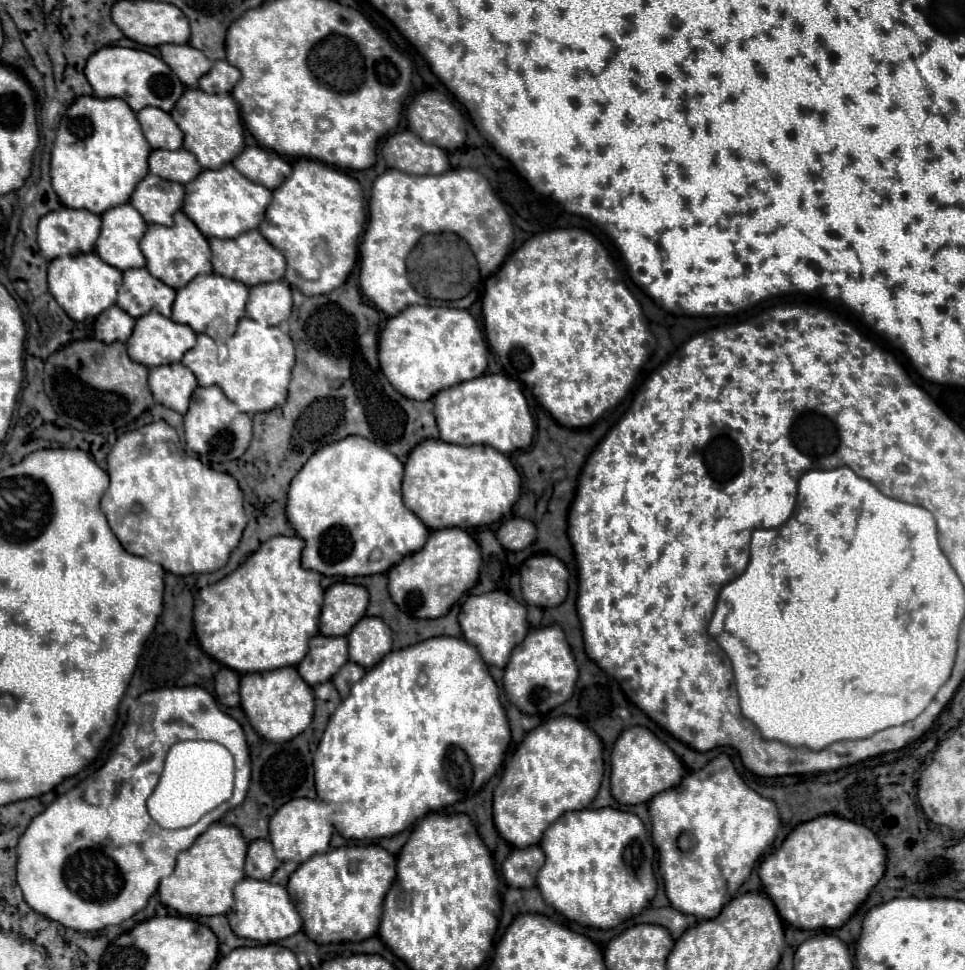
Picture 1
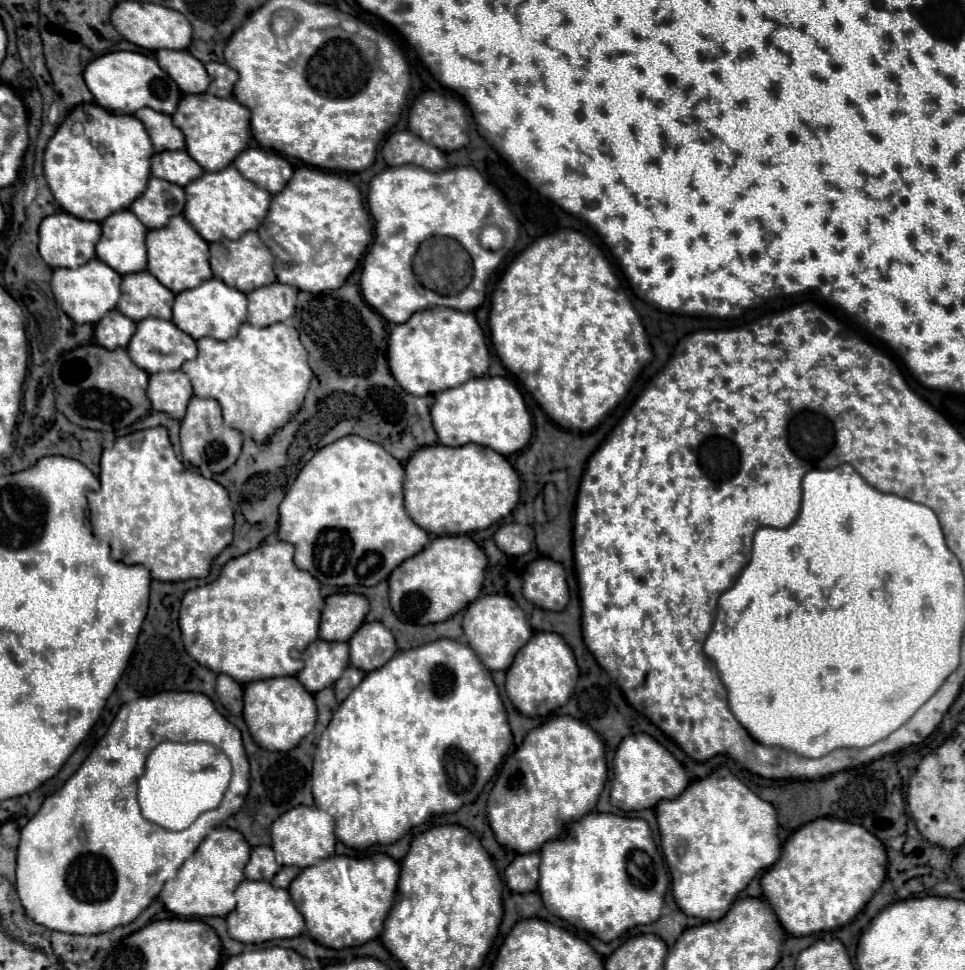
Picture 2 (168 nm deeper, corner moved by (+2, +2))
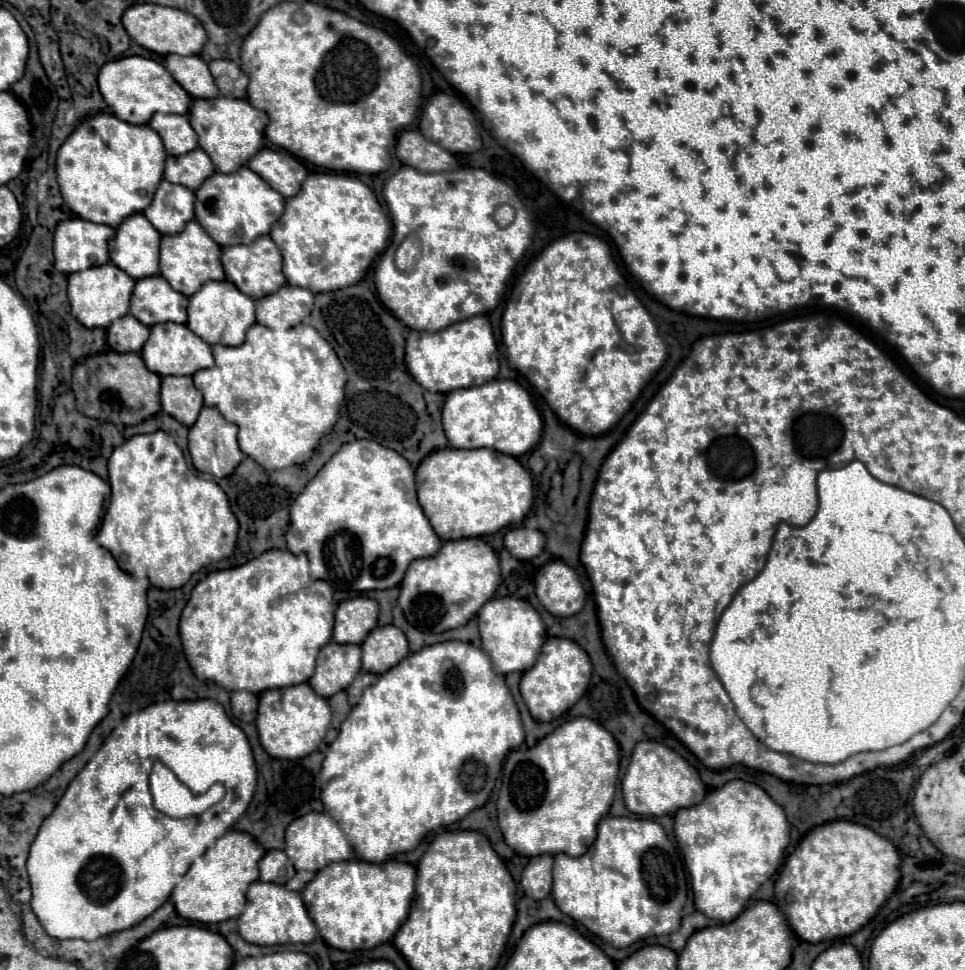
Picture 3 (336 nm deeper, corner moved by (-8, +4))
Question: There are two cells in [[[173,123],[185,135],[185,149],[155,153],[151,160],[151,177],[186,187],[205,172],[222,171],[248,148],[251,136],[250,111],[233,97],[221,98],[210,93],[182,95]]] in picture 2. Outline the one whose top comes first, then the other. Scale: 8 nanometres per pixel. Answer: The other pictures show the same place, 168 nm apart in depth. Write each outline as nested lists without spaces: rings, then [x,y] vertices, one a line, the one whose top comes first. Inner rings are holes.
[[[210,93],[182,95],[173,123],[185,135],[185,150],[205,172],[222,171],[248,148],[251,136],[250,111],[233,97],[221,98]]]
[[[185,149],[155,153],[151,160],[151,177],[169,181],[182,188],[192,180],[199,179],[203,173],[205,173],[204,169],[200,167],[199,163],[196,163],[195,159],[192,159]]]

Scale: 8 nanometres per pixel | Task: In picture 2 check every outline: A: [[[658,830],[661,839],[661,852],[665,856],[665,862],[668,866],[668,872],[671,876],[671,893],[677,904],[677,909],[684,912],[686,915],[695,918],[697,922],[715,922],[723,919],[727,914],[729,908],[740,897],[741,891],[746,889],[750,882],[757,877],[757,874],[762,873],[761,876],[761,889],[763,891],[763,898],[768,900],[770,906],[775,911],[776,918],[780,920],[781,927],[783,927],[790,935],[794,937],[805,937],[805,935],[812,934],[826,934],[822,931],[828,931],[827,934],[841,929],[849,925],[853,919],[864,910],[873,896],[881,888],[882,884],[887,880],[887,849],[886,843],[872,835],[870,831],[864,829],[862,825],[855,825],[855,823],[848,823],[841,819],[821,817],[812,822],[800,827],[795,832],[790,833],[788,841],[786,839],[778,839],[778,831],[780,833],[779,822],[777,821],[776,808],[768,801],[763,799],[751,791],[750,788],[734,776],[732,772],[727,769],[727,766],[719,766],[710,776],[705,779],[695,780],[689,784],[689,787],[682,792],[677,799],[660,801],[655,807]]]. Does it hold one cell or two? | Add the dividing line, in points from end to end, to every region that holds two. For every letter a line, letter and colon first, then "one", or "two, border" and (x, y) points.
A: two, border (782, 840), (780, 854), (776, 861), (762, 873)

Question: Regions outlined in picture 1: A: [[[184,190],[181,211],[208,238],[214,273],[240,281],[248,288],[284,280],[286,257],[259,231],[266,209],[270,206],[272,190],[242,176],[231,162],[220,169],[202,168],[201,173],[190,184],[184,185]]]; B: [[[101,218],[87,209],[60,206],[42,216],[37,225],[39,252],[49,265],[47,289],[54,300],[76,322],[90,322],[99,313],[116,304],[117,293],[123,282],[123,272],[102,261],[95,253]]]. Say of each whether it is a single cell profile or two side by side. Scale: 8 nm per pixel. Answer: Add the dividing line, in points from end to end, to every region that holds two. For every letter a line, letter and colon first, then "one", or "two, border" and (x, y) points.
A: two, border (258, 228), (251, 228), (231, 238), (220, 238), (218, 236), (210, 236), (208, 238)
B: two, border (94, 250), (56, 256), (49, 262)

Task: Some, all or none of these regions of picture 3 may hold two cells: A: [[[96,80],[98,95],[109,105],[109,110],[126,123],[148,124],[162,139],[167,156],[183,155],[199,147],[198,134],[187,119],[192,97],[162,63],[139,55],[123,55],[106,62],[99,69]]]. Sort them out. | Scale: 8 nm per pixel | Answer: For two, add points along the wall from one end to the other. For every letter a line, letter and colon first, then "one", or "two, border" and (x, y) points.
A: two, border (186, 116), (177, 113), (156, 112), (147, 123)

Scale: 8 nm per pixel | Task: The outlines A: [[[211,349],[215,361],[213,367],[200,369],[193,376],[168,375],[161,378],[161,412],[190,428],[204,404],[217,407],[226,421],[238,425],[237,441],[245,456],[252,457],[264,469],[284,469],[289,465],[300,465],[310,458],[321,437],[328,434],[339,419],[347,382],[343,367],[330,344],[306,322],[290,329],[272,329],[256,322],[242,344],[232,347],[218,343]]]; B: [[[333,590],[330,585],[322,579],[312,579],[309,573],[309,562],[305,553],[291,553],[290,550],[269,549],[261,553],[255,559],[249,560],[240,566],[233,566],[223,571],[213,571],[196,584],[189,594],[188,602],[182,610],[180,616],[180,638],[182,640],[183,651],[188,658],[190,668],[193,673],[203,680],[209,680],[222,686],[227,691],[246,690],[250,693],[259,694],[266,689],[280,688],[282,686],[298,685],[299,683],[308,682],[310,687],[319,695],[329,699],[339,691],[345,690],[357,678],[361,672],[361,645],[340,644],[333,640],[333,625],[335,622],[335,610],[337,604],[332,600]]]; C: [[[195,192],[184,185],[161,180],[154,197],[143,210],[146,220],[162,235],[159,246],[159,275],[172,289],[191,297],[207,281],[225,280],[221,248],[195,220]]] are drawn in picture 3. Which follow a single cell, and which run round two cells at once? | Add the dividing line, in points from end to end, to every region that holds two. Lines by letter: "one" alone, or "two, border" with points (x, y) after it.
A: two, border (193, 376), (193, 382), (202, 393), (205, 403)
B: two, border (332, 640), (326, 642), (318, 650), (314, 670), (309, 676), (308, 681)
C: two, border (194, 219), (189, 220), (179, 232), (162, 235)

